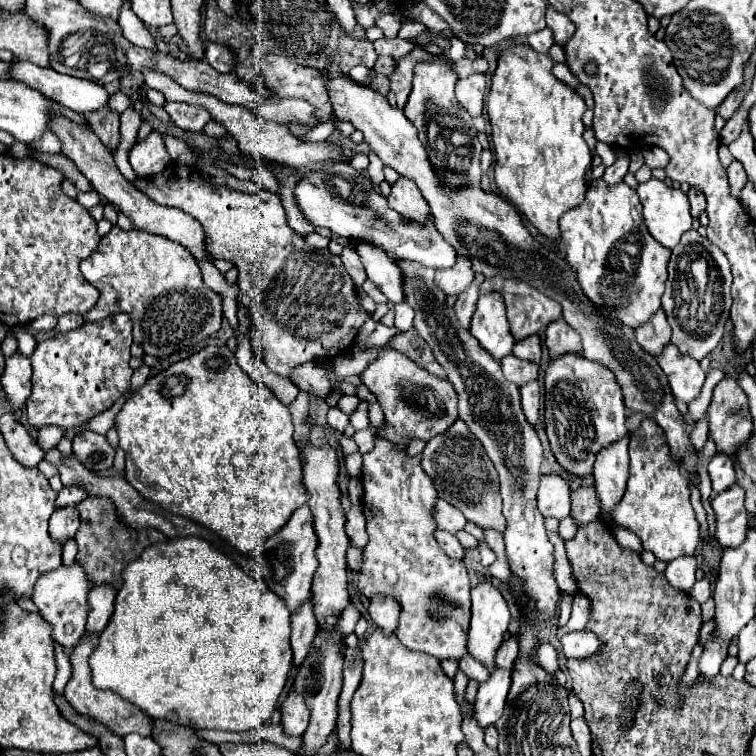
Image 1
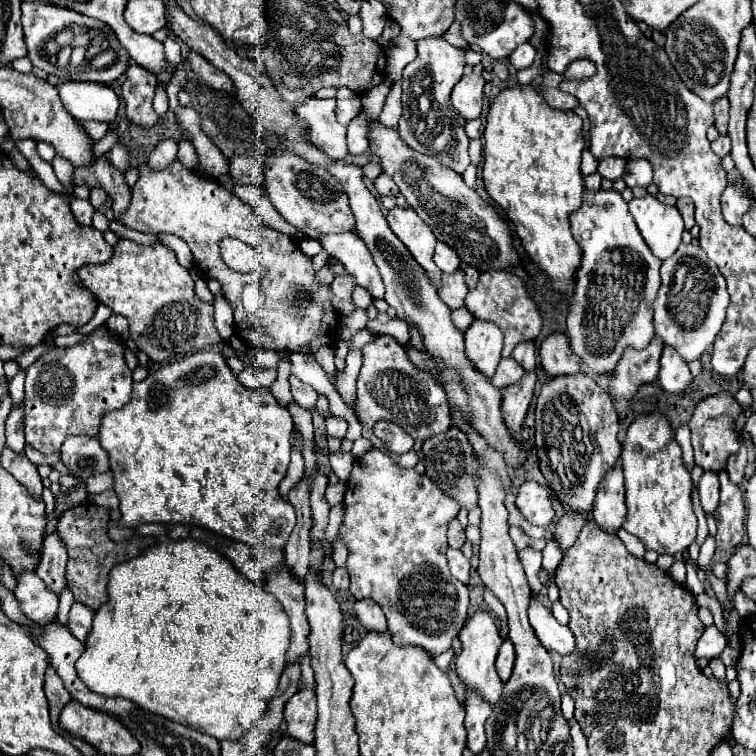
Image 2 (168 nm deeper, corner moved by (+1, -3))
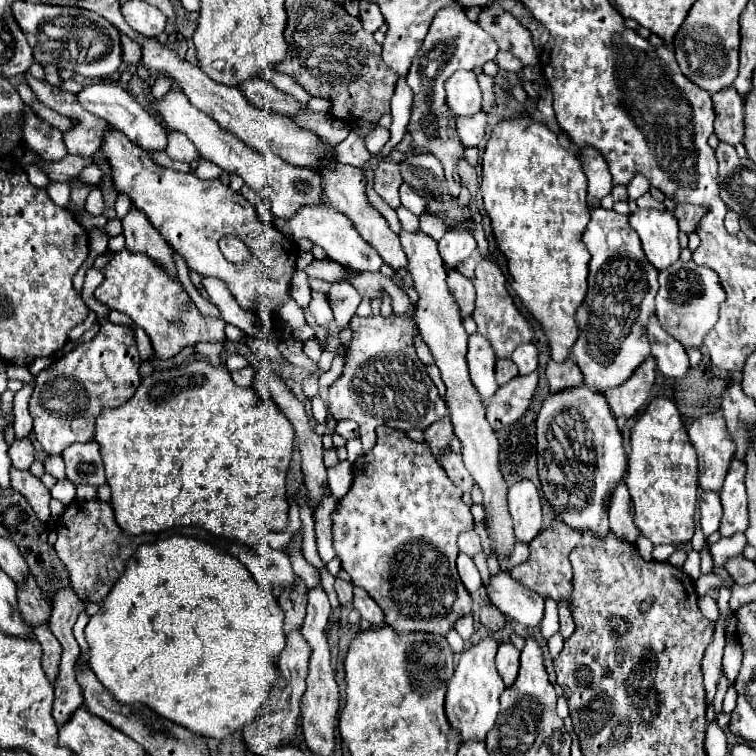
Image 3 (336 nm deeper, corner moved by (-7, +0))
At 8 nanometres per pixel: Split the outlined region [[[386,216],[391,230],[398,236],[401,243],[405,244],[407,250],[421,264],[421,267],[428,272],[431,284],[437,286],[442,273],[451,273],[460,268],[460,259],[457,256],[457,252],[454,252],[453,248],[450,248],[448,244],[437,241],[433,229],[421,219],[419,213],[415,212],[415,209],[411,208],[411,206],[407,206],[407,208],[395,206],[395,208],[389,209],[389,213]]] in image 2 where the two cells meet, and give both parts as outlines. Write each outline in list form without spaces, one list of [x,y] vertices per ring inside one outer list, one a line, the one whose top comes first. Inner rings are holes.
[[[411,206],[407,208],[389,209],[386,215],[391,230],[398,236],[402,244],[411,252],[415,260],[428,272],[429,280],[434,286],[438,285],[441,279],[441,270],[433,263],[433,253],[437,239],[427,223],[421,219],[418,212]]]
[[[437,241],[433,253],[433,263],[439,267],[441,273],[451,273],[460,268],[460,259],[457,252],[448,244]]]

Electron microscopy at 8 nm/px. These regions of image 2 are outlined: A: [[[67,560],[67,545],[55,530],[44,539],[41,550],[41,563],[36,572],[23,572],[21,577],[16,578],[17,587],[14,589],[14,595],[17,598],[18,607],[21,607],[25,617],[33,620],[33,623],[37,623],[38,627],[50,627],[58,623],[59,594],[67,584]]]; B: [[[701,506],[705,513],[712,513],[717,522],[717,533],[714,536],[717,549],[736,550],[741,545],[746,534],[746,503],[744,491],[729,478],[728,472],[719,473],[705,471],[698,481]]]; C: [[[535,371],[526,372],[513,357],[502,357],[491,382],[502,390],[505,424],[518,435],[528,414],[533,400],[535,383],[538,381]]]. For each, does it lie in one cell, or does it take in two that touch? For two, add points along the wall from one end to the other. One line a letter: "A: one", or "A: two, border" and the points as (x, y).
A: two, border (36, 572), (47, 584), (58, 595)
B: two, border (718, 473), (719, 498), (712, 513)
C: two, border (526, 372), (514, 383), (511, 383), (502, 390)

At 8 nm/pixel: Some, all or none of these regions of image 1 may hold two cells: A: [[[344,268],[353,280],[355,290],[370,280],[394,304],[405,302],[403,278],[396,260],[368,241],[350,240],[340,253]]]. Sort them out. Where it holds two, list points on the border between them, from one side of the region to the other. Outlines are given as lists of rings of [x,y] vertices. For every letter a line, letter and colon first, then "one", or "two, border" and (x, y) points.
A: two, border (349, 241), (361, 261), (367, 279)

